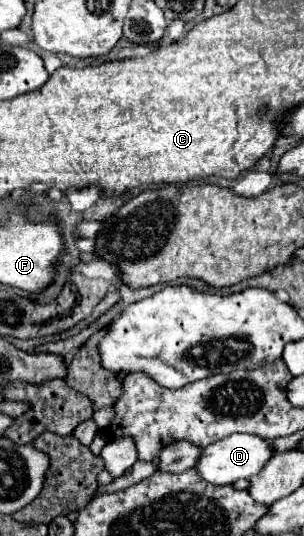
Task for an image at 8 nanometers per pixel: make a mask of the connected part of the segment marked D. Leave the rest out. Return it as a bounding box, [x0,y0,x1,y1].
[196,434,274,484]

